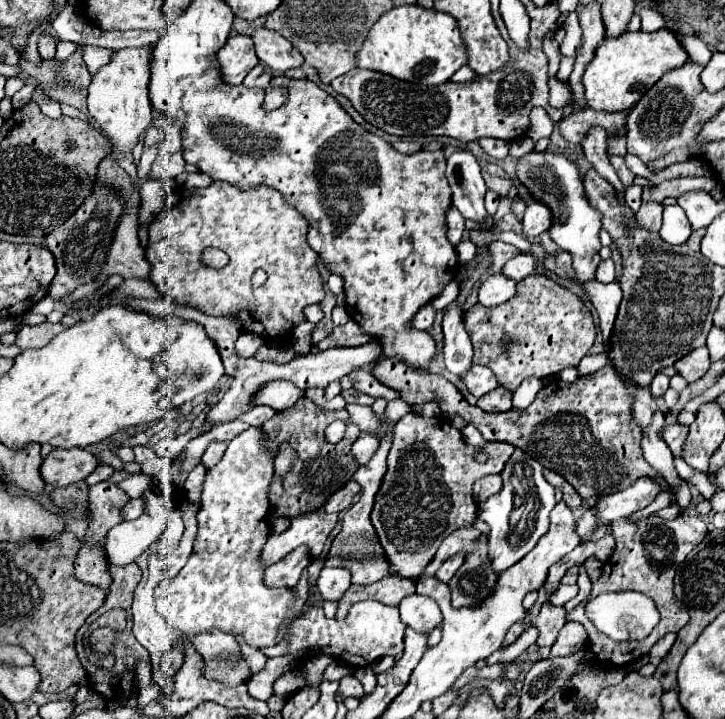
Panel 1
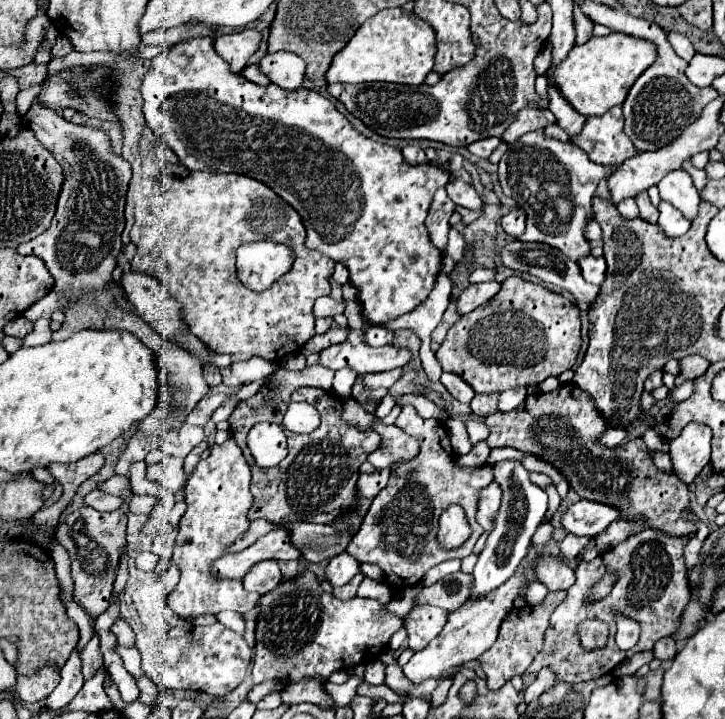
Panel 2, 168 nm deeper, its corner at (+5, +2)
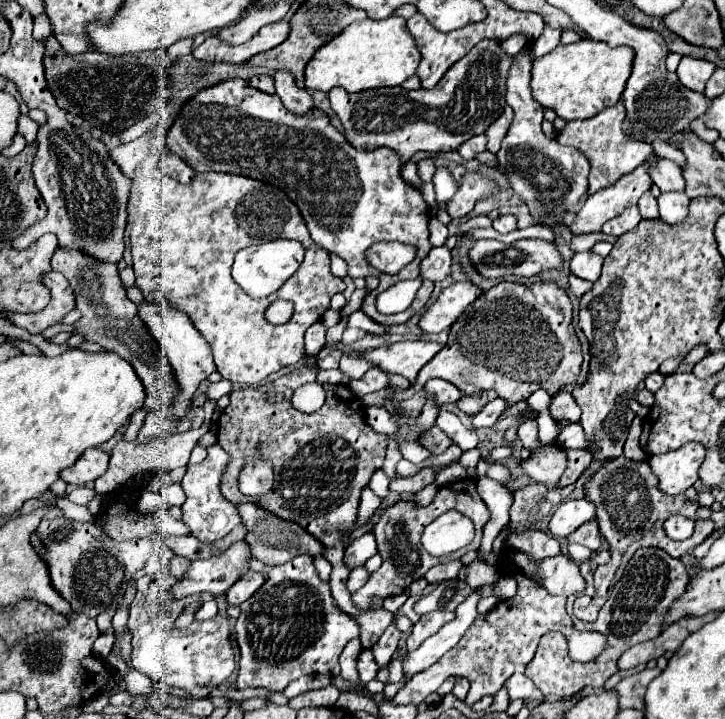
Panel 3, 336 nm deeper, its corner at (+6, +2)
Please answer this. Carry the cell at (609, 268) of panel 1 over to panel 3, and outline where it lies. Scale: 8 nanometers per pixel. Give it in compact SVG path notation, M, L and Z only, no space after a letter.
M582 251L582 253L574 253L572 261L570 261L570 271L576 273L580 279L586 281L596 281L600 277L600 269L602 269L602 257L592 253L592 251Z

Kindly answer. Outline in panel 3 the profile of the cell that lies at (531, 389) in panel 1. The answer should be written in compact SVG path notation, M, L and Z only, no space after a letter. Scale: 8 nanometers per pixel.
M496 397L496 399L492 399L480 413L476 413L476 415L472 417L472 425L474 425L476 429L480 429L480 427L492 427L492 425L498 421L498 417L504 413L504 409L506 409L504 399Z

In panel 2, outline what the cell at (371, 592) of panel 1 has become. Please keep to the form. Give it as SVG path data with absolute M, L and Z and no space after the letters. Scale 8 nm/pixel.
M357 573L347 585L343 585L343 587L333 587L333 595L335 595L337 599L353 599L353 597L355 597L355 591L357 591L357 587L359 587L361 581L363 581L363 573Z

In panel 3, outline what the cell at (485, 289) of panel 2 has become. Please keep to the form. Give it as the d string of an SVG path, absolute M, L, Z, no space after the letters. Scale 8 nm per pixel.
M470 281L454 283L446 287L440 297L422 311L420 329L426 333L440 333L454 325L454 321L464 313L464 309L478 299L482 289Z

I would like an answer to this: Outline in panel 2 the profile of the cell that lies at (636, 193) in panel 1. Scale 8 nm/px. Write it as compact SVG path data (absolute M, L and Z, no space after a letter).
M625 199L621 205L617 205L617 211L623 219L637 219L639 217L639 209L635 199Z

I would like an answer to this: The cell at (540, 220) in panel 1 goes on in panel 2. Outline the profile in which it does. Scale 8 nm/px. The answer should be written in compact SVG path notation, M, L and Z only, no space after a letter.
M513 209L501 217L501 227L507 235L519 237L525 231L525 213L521 209Z

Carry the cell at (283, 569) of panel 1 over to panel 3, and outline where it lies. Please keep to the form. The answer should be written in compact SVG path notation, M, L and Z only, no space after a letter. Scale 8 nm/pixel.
M256 571L244 573L244 575L228 589L226 601L228 601L230 605L240 605L240 603L244 603L250 595L254 595L254 593L262 587L264 581L266 581L266 577L264 577L262 573L256 573Z

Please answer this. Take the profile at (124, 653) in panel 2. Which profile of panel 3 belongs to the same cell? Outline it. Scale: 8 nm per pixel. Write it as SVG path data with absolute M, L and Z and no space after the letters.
M102 635L99 636L93 644L93 652L95 655L100 657L100 659L104 659L106 655L108 655L112 649L113 639L110 637L102 638Z

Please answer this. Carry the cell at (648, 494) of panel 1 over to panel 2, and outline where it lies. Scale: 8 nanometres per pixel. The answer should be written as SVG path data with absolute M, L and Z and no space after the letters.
M581 499L569 505L569 509L561 517L561 525L571 535L595 537L597 533L605 531L607 525L617 519L617 515L619 511L615 507Z

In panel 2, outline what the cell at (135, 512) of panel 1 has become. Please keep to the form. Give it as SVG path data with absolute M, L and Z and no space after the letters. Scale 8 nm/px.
M133 495L133 499L131 499L131 503L129 503L129 509L133 511L133 513L143 513L143 515L149 515L151 511L153 511L153 507L155 507L155 497L151 497L151 495Z

